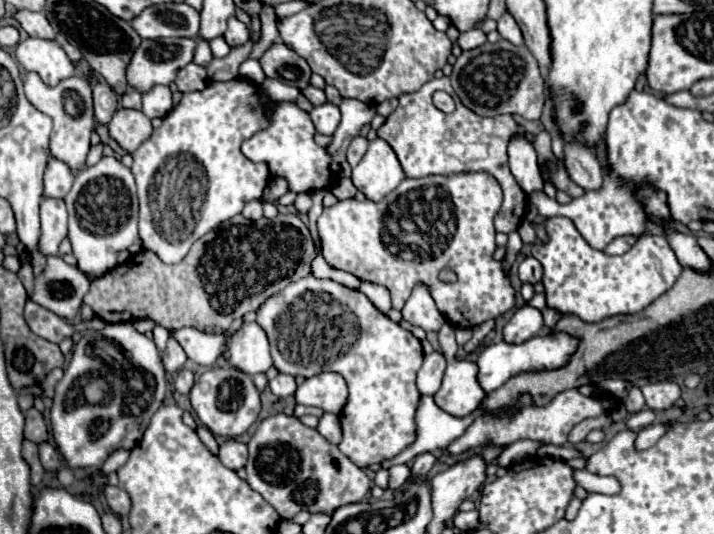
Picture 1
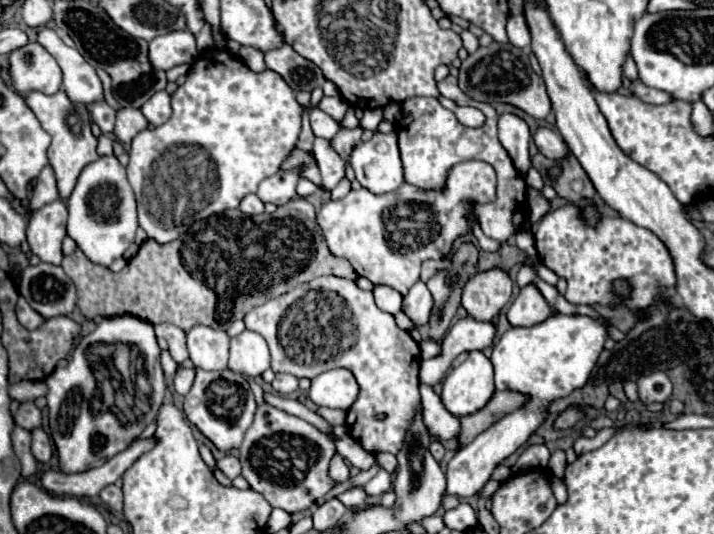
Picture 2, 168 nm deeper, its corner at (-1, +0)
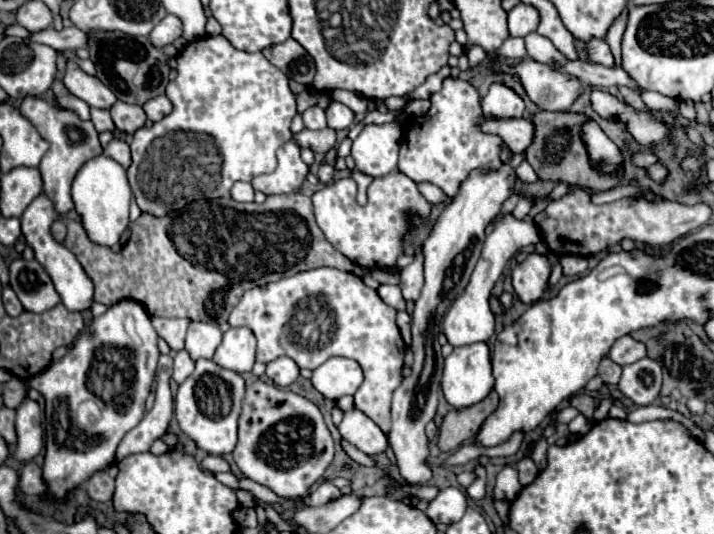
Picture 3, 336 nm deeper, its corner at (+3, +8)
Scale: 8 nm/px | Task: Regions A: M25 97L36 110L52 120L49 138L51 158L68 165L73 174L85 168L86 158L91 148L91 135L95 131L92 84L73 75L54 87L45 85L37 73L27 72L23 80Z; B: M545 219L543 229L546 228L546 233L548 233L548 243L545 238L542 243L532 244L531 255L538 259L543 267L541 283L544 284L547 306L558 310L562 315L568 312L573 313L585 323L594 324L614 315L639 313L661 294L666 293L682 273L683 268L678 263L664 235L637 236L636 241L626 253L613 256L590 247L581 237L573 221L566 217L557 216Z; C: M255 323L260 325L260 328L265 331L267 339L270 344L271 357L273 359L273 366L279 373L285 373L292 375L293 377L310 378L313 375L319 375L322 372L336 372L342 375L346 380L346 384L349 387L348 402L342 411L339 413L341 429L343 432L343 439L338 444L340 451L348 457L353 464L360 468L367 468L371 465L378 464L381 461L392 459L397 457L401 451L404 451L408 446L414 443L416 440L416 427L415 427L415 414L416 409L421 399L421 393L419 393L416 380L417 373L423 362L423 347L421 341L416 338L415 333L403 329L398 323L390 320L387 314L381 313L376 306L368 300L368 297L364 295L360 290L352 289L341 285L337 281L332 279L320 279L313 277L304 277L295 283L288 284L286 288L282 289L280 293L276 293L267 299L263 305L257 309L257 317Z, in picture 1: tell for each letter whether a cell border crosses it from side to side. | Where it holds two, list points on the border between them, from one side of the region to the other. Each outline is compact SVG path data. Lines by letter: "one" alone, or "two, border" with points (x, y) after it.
A: one
B: one
C: one

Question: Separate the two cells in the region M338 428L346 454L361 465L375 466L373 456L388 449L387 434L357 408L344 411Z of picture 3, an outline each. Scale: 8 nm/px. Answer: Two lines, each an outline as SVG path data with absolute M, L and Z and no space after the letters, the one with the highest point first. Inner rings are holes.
M357 408L344 411L338 428L343 440L366 455L375 456L388 449L387 434Z
M342 440L342 447L353 461L364 466L375 466L376 462L375 459L373 459L373 456L366 455L366 453L358 451L356 447L349 444L348 441Z

